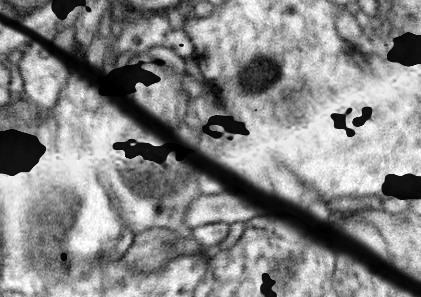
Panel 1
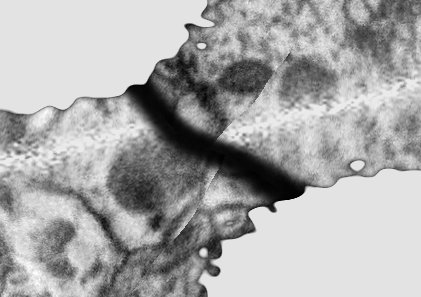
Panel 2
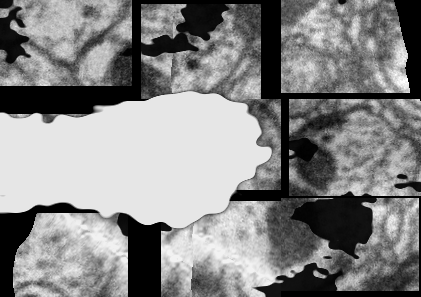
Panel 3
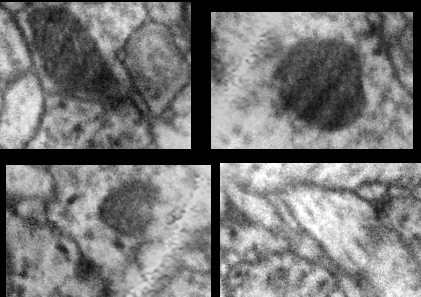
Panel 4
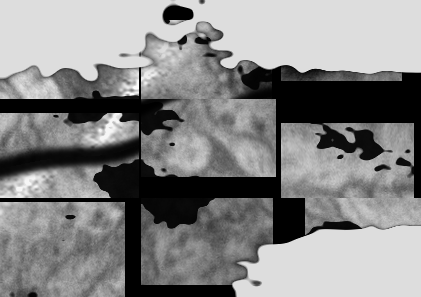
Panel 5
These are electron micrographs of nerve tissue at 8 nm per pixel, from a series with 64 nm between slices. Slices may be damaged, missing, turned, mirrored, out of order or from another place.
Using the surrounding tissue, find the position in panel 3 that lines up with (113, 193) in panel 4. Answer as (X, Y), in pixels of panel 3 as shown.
(148, 73)

